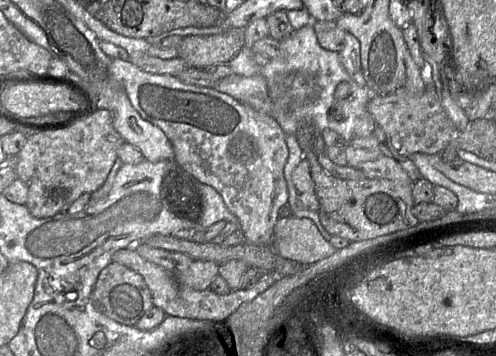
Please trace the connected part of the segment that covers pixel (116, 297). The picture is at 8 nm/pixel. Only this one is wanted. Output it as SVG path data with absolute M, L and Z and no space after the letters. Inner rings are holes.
M110 262L99 274L91 302L94 308L111 320L126 326L135 326L153 305L152 295L143 277L117 262Z

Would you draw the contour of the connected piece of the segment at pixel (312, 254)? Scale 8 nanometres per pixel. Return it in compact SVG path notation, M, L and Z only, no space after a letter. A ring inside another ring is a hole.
M279 218L274 227L272 248L280 256L309 265L330 257L336 249L308 218Z

